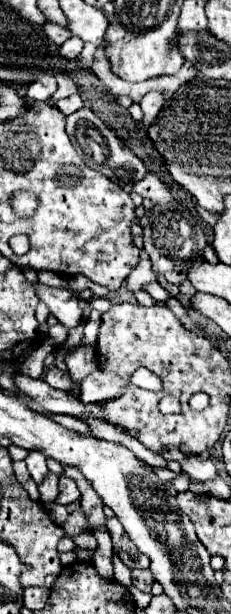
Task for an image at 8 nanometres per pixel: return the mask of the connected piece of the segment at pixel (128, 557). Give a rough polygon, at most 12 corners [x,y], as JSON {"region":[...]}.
{"region":[[116,517],[106,521],[114,553],[130,569],[148,569],[150,561],[126,537]]}

